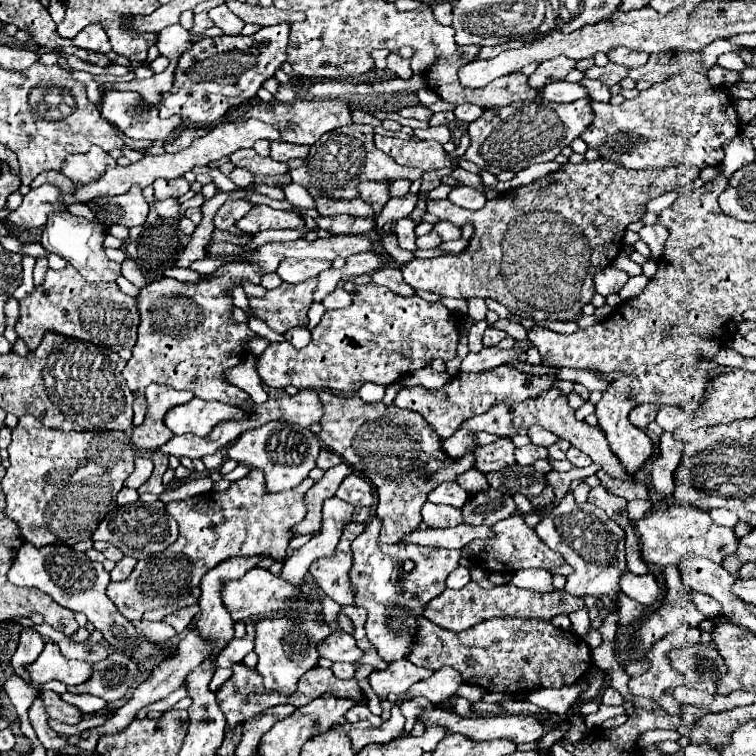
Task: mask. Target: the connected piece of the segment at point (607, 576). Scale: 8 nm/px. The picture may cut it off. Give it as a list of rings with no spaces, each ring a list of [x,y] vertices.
[[[566,493],[566,497],[554,507],[542,521],[534,527],[538,537],[552,549],[558,551],[564,561],[574,567],[574,573],[568,577],[566,591],[572,595],[606,595],[616,605],[620,595],[620,577],[626,571],[624,557],[624,531],[608,519],[608,515],[592,507],[590,503],[576,505],[574,495]]]

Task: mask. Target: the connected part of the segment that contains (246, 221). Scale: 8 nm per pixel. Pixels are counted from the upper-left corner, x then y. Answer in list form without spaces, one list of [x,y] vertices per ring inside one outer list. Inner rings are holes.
[[[254,205],[242,219],[238,219],[236,227],[248,235],[254,235],[264,229],[302,229],[304,219],[268,205]]]

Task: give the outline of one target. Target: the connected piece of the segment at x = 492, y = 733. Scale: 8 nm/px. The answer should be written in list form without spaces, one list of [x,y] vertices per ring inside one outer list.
[[[436,707],[432,713],[420,715],[420,719],[426,723],[426,727],[444,725],[444,727],[448,727],[450,733],[462,733],[462,735],[466,735],[470,739],[478,739],[478,741],[510,737],[516,743],[534,743],[546,733],[546,727],[542,725],[542,721],[536,715],[508,715],[508,713],[502,713],[502,715],[478,715],[478,713],[474,713],[472,717],[460,717],[456,713],[448,713],[446,709]]]

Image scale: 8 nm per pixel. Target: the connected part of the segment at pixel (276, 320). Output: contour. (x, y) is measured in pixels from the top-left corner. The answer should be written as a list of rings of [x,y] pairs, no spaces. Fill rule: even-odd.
[[[310,277],[300,285],[282,283],[280,287],[266,293],[266,297],[248,297],[256,317],[264,319],[268,327],[282,327],[282,333],[292,327],[308,325],[308,309],[316,291],[318,279]]]

